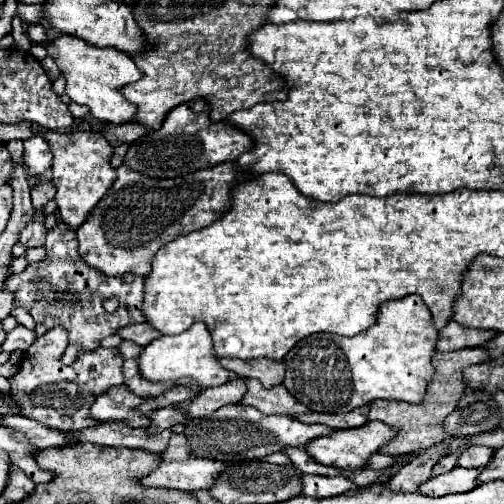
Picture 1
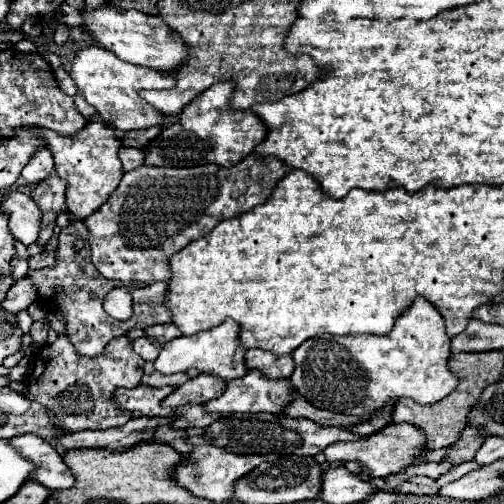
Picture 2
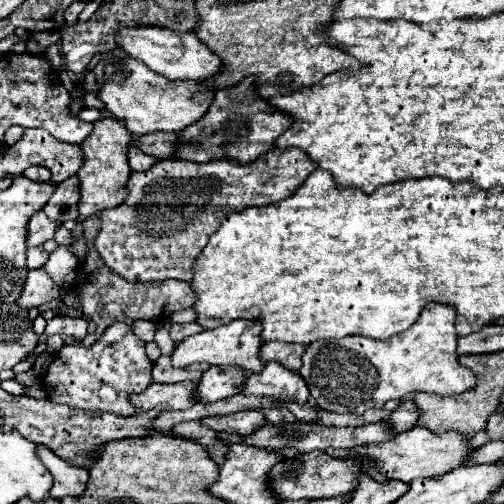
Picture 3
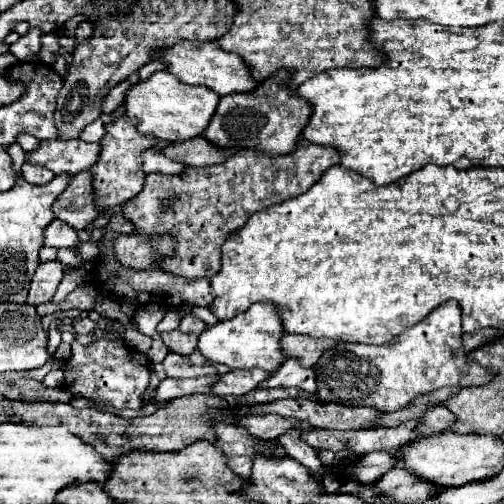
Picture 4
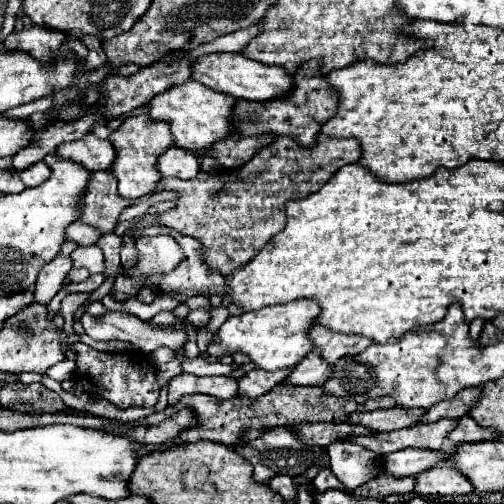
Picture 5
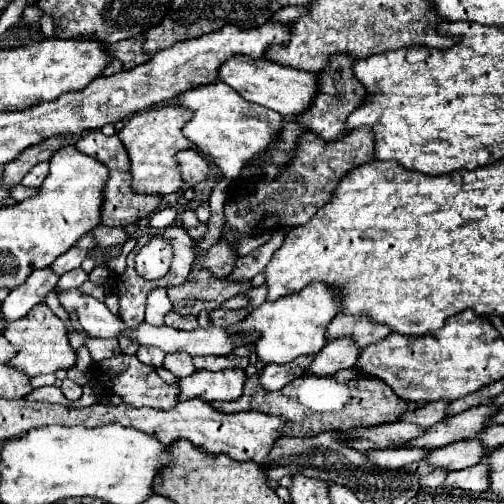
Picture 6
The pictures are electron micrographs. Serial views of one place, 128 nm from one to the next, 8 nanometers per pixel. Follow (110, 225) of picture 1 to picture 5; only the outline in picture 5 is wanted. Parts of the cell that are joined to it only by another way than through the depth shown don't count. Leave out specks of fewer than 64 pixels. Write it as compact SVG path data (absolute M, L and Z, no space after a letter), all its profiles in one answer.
M318 136L318 142L312 148L300 148L296 140L292 138L278 138L270 142L268 146L260 148L242 168L234 170L220 170L220 174L204 172L200 170L196 178L192 180L180 180L180 178L162 178L156 184L154 192L174 190L178 192L176 206L154 214L154 218L162 226L170 226L178 230L180 234L192 236L202 244L202 260L210 270L220 272L222 276L230 274L232 270L240 268L252 258L252 252L260 248L260 244L268 242L268 236L276 234L280 228L284 228L284 204L288 198L304 198L316 190L322 188L328 178L340 170L346 164L354 164L360 158L360 144L356 140L332 140L326 136Z

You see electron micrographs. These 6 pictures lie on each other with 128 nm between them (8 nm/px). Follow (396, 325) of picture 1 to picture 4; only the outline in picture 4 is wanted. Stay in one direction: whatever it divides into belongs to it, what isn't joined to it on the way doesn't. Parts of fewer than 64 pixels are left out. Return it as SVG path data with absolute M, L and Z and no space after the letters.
M448 300L434 308L422 322L402 332L402 340L384 346L346 344L338 342L328 348L314 364L318 392L322 402L344 406L364 406L382 412L404 408L414 396L426 394L444 386L484 386L492 374L480 364L470 362L462 344L460 308L456 300Z

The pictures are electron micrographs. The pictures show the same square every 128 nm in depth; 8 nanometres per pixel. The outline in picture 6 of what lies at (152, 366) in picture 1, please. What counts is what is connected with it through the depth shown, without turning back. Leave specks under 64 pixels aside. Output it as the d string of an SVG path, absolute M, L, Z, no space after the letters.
M312 284L304 288L302 292L296 292L292 296L284 296L284 300L276 300L276 304L264 302L260 308L252 310L246 318L242 318L236 324L230 324L226 330L230 334L236 332L254 332L256 340L256 354L260 362L264 364L288 364L298 356L310 356L320 352L324 348L326 338L324 338L324 326L328 320L332 320L336 312L334 304L336 292L328 292L324 284Z

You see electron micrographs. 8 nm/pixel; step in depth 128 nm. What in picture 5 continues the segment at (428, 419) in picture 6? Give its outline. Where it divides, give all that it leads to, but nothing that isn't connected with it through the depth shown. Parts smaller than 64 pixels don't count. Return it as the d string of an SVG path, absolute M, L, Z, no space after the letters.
M380 408L372 412L352 412L348 416L348 424L362 424L374 432L392 432L418 424L424 412L424 408Z

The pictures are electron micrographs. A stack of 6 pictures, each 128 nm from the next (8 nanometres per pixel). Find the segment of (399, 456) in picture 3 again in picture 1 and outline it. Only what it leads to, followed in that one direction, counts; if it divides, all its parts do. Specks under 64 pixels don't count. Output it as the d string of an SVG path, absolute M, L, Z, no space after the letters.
M366 422L364 426L358 428L348 428L348 430L332 430L328 436L320 436L316 440L310 440L302 448L320 464L326 466L336 466L336 468L354 468L360 470L362 464L368 462L368 458L390 438L394 436L394 430L382 422Z

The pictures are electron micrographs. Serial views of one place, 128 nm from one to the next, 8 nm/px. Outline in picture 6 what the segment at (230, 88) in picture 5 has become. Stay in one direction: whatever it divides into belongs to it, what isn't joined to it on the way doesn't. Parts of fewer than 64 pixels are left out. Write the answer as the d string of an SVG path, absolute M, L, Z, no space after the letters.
M230 56L220 68L218 68L218 80L234 88L244 100L256 102L260 106L266 106L282 116L296 116L308 108L312 102L312 96L316 94L316 74L300 72L296 68L288 68L282 64L274 64L264 58L250 58L250 56Z

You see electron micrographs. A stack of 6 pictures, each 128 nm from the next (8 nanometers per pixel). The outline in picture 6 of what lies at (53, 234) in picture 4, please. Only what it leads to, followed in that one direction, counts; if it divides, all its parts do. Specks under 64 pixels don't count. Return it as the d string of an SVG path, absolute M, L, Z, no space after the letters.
M98 224L88 234L94 238L96 246L102 246L102 248L108 248L112 244L124 244L128 240L128 234L124 230L110 228L110 226L104 226L104 224Z

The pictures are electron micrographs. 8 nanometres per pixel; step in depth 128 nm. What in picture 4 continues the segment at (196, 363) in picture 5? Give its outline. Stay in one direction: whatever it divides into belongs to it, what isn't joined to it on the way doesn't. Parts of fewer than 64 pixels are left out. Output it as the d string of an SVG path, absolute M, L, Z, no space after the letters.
M170 352L164 362L164 372L168 378L198 378L198 376L206 376L206 374L218 374L214 364L204 364L204 366L192 366L188 362L188 358Z

